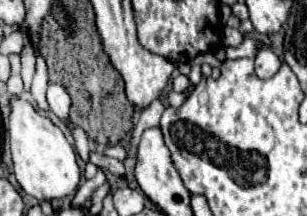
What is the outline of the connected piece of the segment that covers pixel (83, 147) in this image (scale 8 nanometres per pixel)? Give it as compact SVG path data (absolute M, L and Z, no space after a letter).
M71 126L71 134L75 138L75 150L77 150L77 154L81 156L83 162L89 162L89 142L87 142L87 134L81 128L77 128L77 126Z

